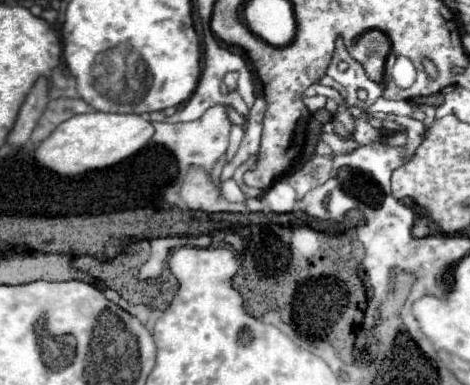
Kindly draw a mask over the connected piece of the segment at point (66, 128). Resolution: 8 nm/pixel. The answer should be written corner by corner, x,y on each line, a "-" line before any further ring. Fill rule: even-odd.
93,111
93,113
85,113
85,115
75,115
75,117
67,119
65,123
61,123
35,149
33,157
43,167
47,167
59,175
73,177
73,175
93,171
93,169
111,167
111,165
135,155
149,143
153,133
155,133
153,123
143,115
135,115
135,113
121,115
121,113

